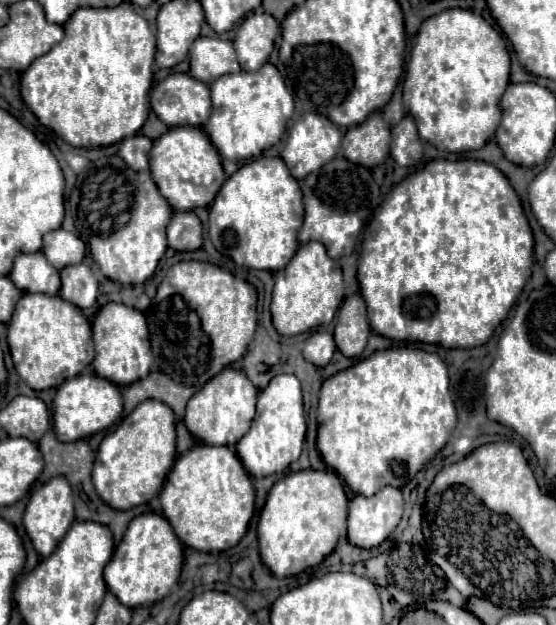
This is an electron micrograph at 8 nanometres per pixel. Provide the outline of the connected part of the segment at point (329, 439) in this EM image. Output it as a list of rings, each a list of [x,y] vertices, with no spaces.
[[[384,349],[326,379],[318,403],[318,451],[356,495],[374,495],[384,485],[404,487],[448,441],[456,427],[456,409],[448,389],[448,371],[436,353],[422,349]]]

